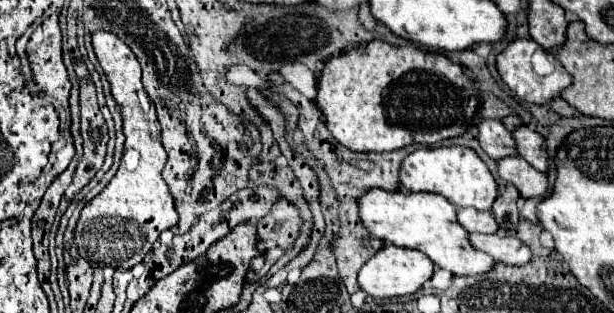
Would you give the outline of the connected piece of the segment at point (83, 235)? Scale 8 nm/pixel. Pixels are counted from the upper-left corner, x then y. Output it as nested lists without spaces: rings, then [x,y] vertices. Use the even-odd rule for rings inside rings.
[[[99,30],[93,34],[93,48],[103,72],[111,84],[111,92],[121,106],[125,152],[121,166],[111,182],[83,210],[75,228],[75,244],[79,254],[95,268],[133,268],[151,252],[153,242],[167,228],[179,222],[175,200],[165,184],[161,170],[167,162],[167,152],[161,144],[161,124],[153,100],[141,84],[141,66],[131,48],[111,32]]]

